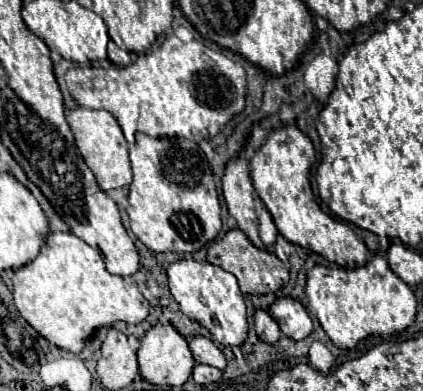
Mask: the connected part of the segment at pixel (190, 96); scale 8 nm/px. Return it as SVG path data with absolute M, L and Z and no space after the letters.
M169 35L157 51L139 55L137 61L126 65L127 67L115 65L108 58L108 54L107 59L111 66L116 67L105 66L105 61L97 61L90 67L81 65L77 69L71 69L65 75L65 81L69 91L73 93L73 99L79 105L91 109L105 109L119 121L127 139L127 155L129 147L137 141L137 131L143 131L149 137L183 137L201 143L203 139L215 137L235 115L245 109L245 69L199 41L183 43L175 35Z

